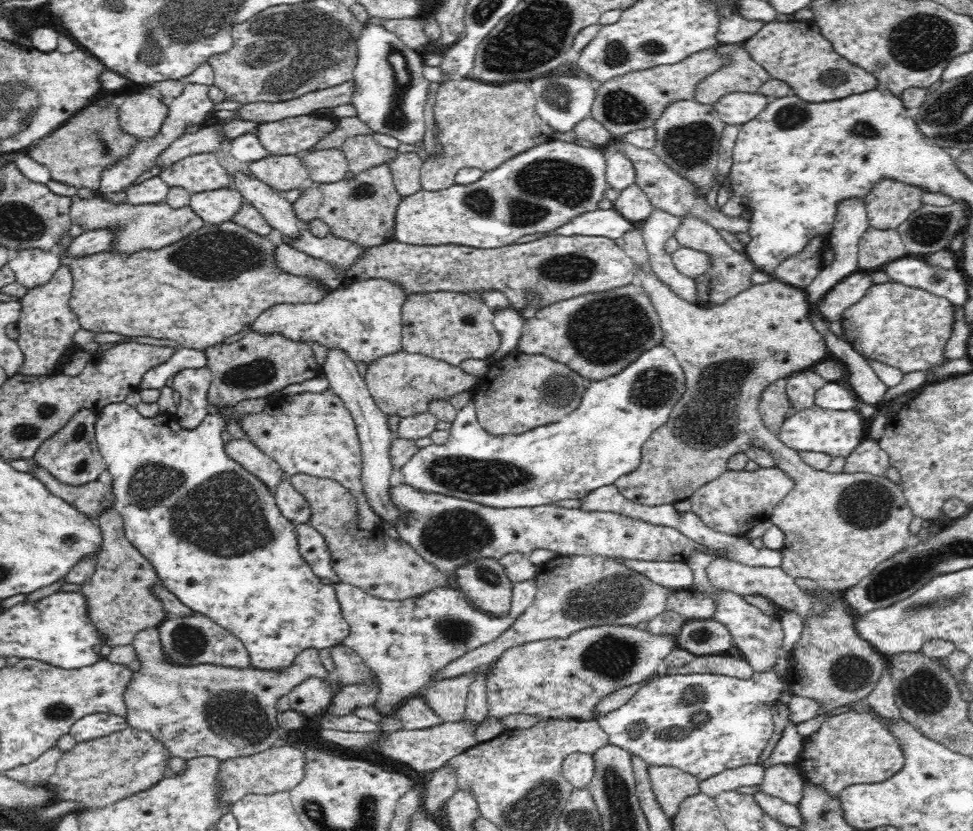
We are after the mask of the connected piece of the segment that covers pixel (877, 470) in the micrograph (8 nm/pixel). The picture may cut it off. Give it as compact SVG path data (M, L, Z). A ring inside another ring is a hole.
M869 438L864 439L845 459L844 472L848 473L863 472L884 477L892 467L888 453Z

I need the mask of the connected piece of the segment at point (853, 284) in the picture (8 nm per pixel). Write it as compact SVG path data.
M856 271L833 286L819 302L821 315L829 322L831 331L845 338L841 316L848 306L858 302L874 283L871 271Z

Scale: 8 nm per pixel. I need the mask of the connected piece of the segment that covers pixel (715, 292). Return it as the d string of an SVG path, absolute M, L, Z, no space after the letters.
M681 217L682 222L675 232L676 241L681 247L702 252L710 257L710 268L702 275L696 286L696 301L698 305L708 308L724 304L728 299L748 290L753 283L750 276L758 271L751 259L736 252L710 224L694 217Z

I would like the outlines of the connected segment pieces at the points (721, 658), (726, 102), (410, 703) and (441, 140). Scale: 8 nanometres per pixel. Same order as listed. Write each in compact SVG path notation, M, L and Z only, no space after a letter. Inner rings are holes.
M731 655L697 656L694 662L678 668L663 667L672 674L722 674L748 680L755 670L744 658Z
M759 92L730 93L720 98L715 108L726 125L744 125L757 118L768 107L769 101L769 98Z
M422 696L410 697L403 705L399 706L395 716L400 719L405 730L428 730L428 728L446 724L425 703Z
M463 77L462 79L447 80L440 84L436 91L434 106L435 141L442 146L442 152L429 157L422 166L422 189L437 191L455 185L458 170L476 168L484 173L495 170L507 160L524 153L526 150L540 146L552 140L574 143L577 140L574 130L566 133L554 131L550 125L540 118L536 112L538 100L528 81L516 80L504 84L482 82L481 80Z

